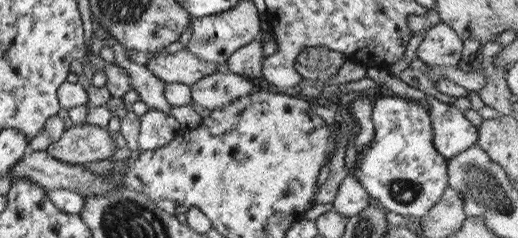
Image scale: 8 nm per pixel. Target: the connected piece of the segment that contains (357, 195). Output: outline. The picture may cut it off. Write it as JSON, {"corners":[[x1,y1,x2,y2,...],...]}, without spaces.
{"corners":[[347,176,339,186,333,209,344,216,352,217,363,212,370,204,370,195,353,177]]}

